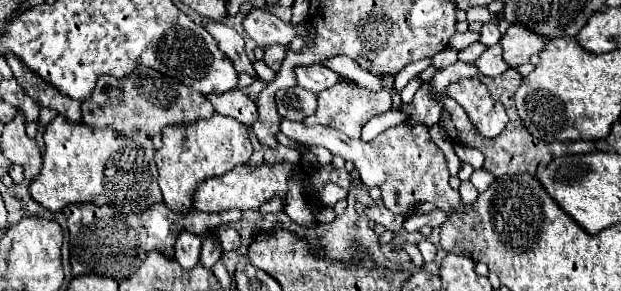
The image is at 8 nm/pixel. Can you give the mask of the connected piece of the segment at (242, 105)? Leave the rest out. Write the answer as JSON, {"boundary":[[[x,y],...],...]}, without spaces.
{"boundary":[[[227,90],[225,94],[207,94],[207,100],[223,116],[231,116],[243,124],[253,124],[257,118],[255,102],[241,90]]]}

